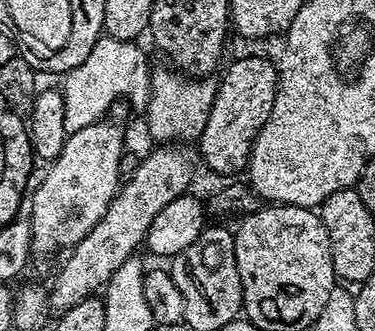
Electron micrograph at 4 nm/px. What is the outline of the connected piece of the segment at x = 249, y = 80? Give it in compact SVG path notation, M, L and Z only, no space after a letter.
M242 57L234 61L226 69L222 82L217 82L214 91L212 111L204 123L196 144L206 160L206 165L214 173L238 173L247 168L250 163L250 152L254 146L256 135L268 123L268 115L272 115L272 103L276 103L276 91L278 90L278 67L273 60L266 57Z

